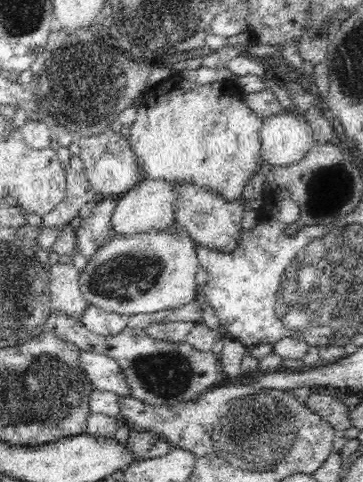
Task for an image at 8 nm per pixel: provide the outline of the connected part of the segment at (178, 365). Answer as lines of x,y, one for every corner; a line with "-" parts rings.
53,311
45,320
44,330
58,339
73,343
81,352
97,352
115,359
127,378
131,396
152,406
174,406
179,402
193,401
222,383
218,354
199,351
186,342
167,343
150,339
144,329
126,327
118,335
94,335
81,324
79,318

